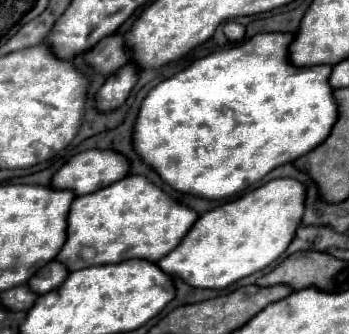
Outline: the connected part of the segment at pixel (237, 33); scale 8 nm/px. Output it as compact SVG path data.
M227 22L227 24L223 26L223 32L225 32L225 36L227 36L231 42L239 42L239 40L243 40L243 36L245 36L245 28L243 28L241 24L237 24L237 22Z

